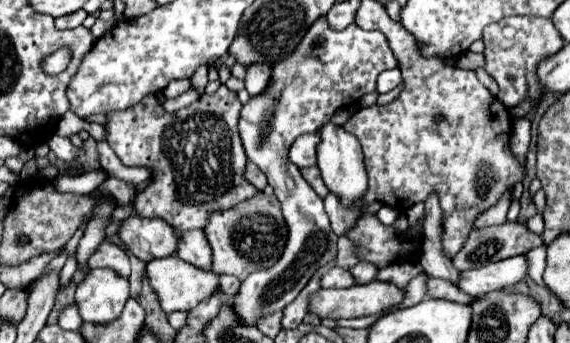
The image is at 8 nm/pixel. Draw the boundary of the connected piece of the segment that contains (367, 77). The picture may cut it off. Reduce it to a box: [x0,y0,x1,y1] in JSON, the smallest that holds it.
[231,16,397,326]

